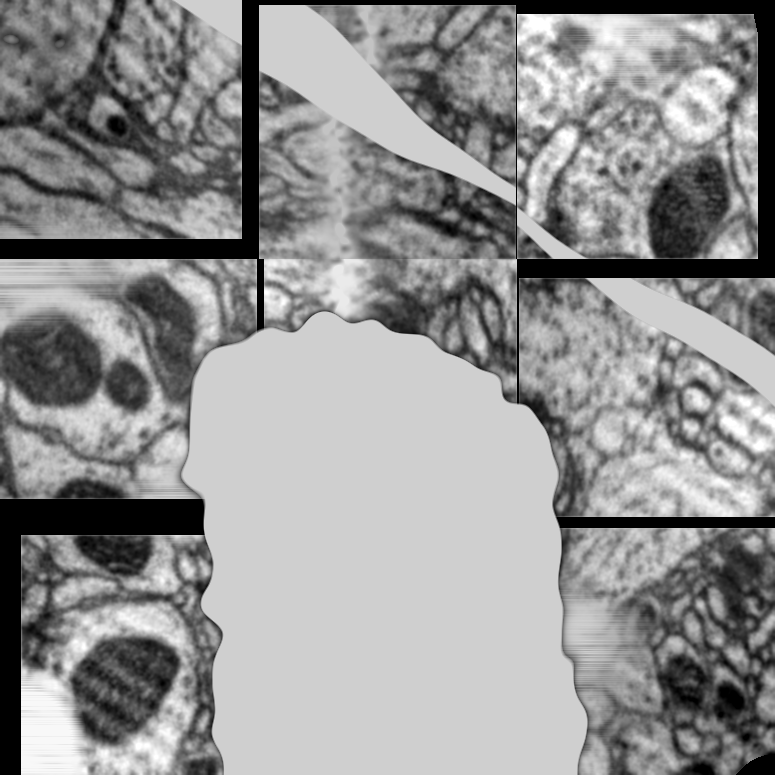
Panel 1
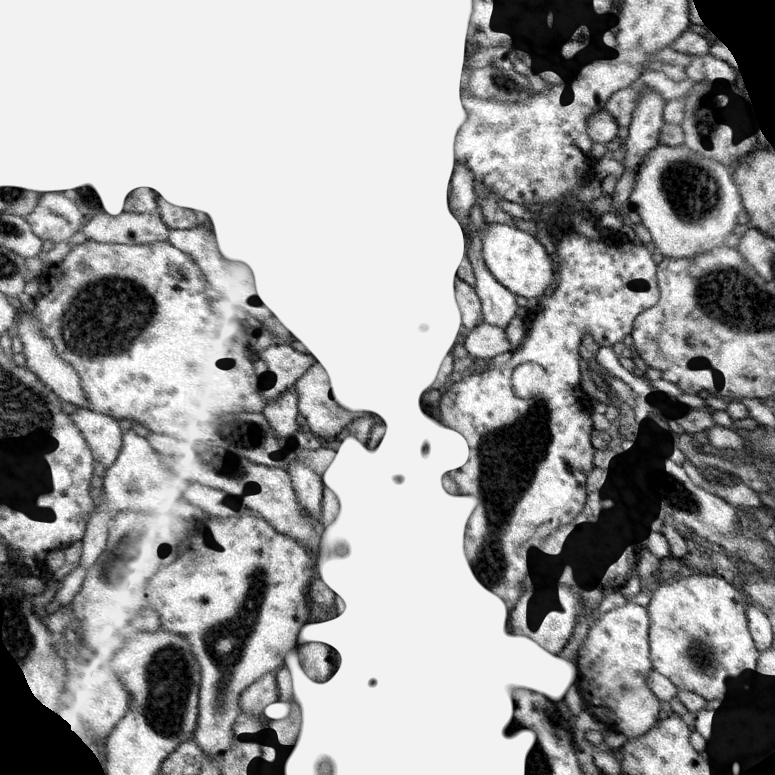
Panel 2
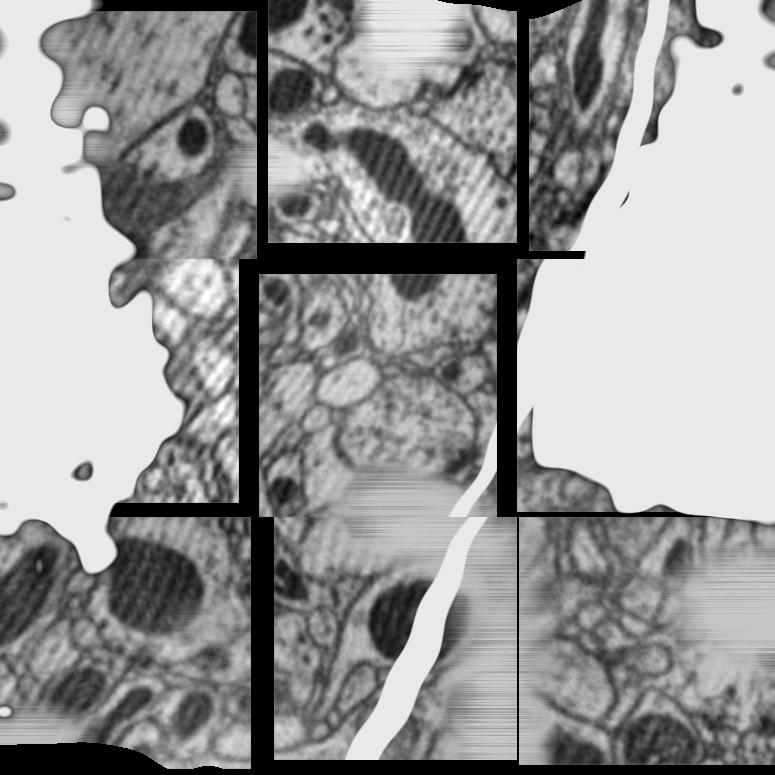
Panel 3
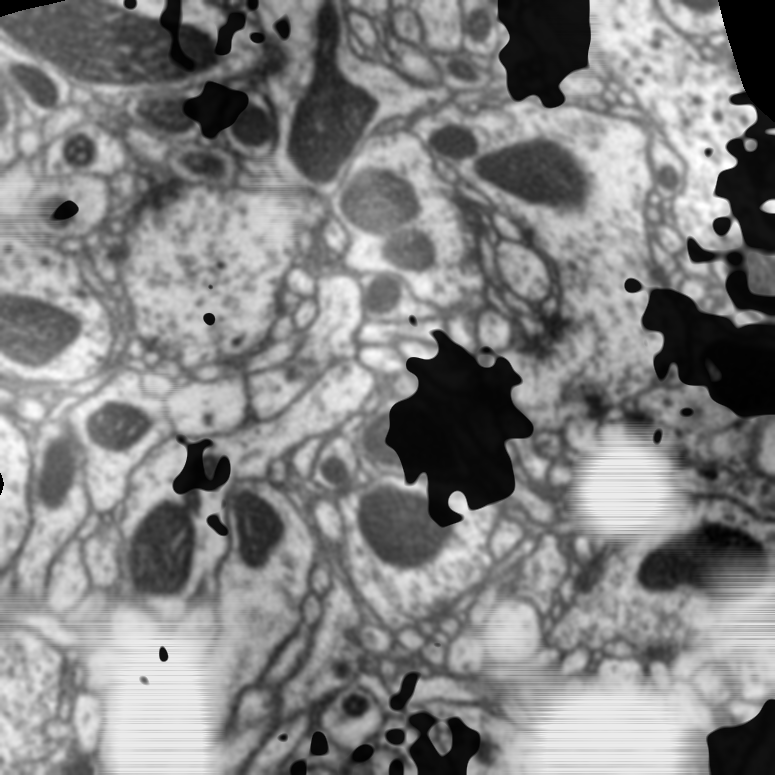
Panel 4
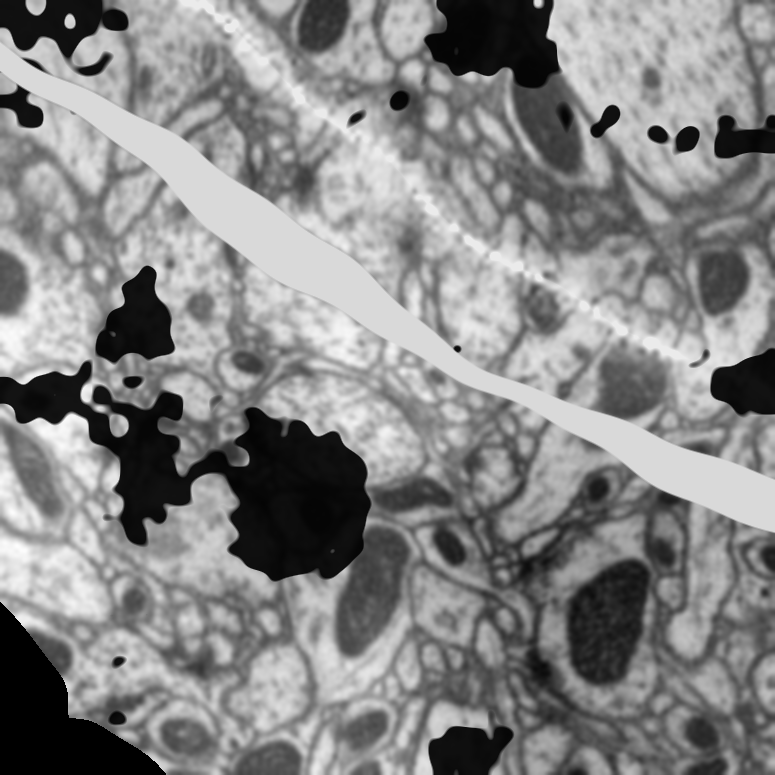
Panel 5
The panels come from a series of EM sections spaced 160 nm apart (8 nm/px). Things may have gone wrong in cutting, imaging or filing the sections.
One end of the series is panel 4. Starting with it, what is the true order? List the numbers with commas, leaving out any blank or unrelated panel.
4, 1, 2, 3, 5

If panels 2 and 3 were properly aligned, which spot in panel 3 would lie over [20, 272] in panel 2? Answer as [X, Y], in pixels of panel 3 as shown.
[119, 664]

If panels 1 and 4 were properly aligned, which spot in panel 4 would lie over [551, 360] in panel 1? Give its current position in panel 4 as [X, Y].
[582, 364]

